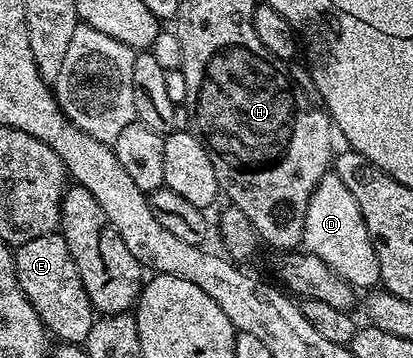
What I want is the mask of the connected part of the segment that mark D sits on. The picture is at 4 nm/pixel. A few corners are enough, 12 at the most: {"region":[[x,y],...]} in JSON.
{"region":[[324,174],[302,245],[350,286],[380,285],[361,208]]}

